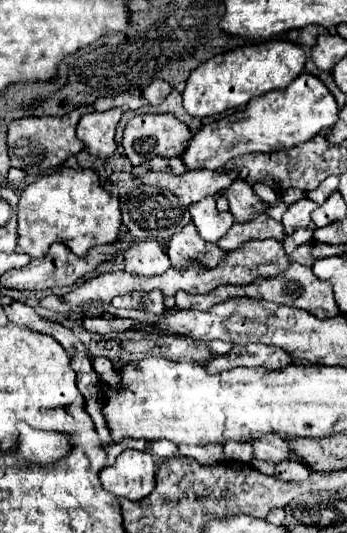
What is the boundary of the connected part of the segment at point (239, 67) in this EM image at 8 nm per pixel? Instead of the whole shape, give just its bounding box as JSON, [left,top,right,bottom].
[182,38,304,118]

